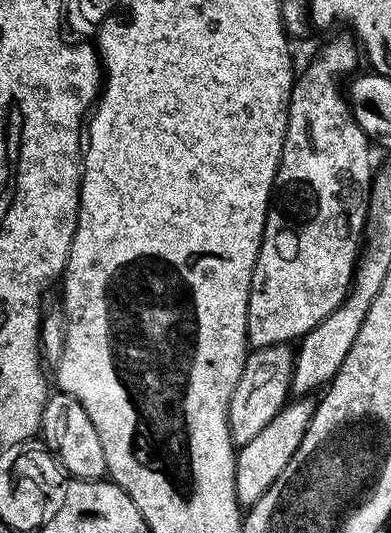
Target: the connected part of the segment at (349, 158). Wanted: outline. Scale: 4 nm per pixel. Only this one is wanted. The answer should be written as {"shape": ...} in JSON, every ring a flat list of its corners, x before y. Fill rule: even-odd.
{"shape":[[348,38,330,39,305,68,304,75,301,73,295,79,292,87,274,197,268,207,268,219,248,293,246,328,248,344,252,348,283,346,303,338,343,304,352,285,358,251,362,246,362,231,366,226,374,166,368,163,370,139,354,120,342,86,336,83,339,78,347,79,357,69,355,66,362,62,357,43]]}

